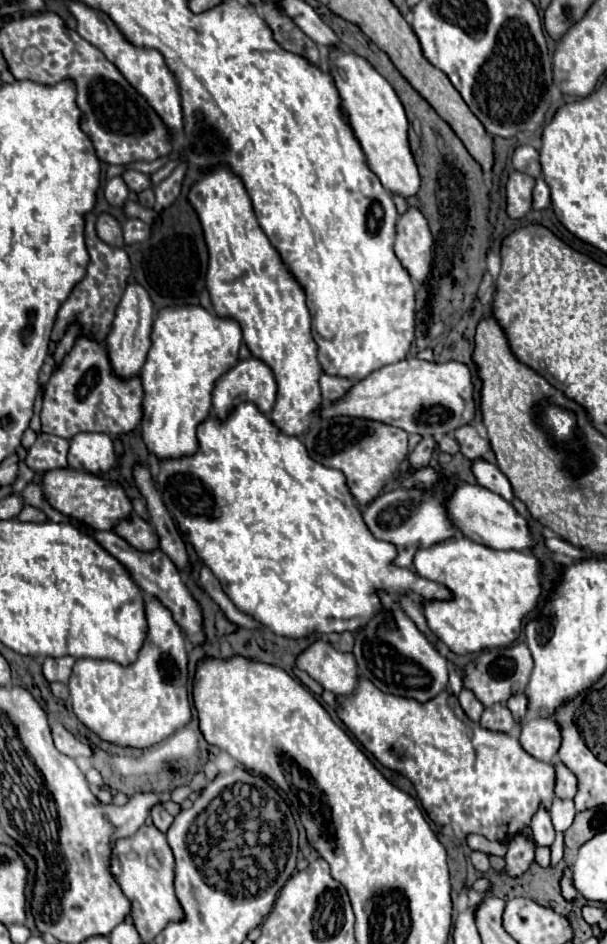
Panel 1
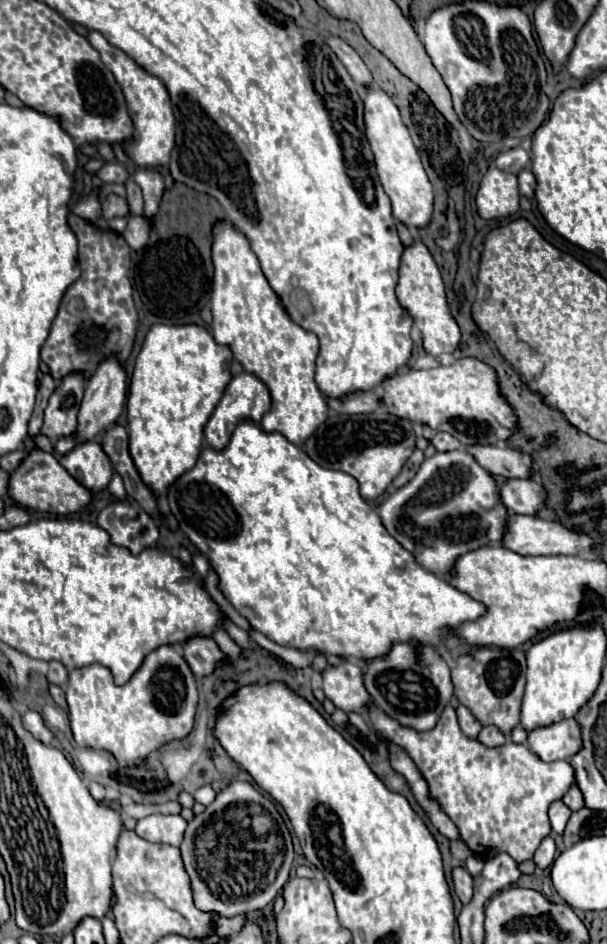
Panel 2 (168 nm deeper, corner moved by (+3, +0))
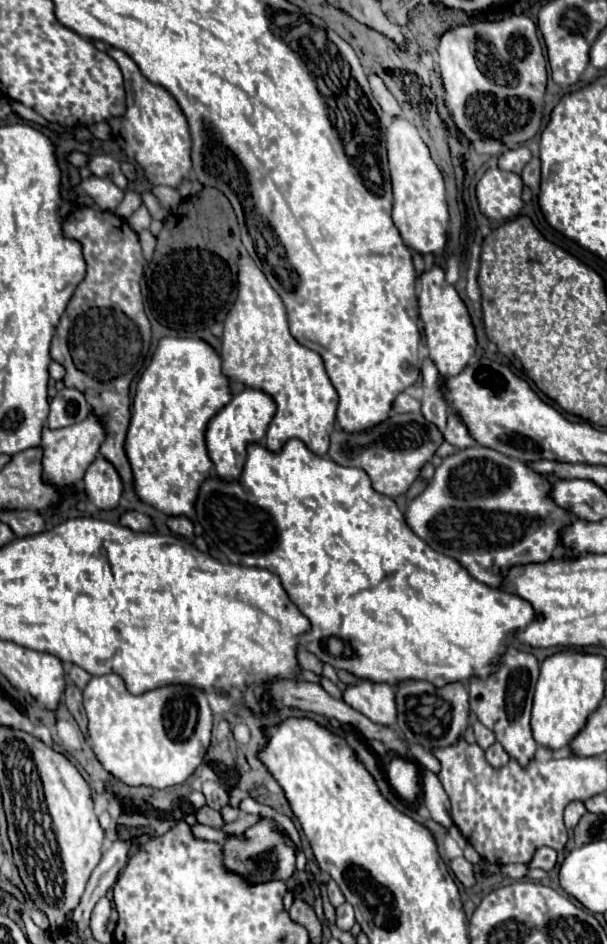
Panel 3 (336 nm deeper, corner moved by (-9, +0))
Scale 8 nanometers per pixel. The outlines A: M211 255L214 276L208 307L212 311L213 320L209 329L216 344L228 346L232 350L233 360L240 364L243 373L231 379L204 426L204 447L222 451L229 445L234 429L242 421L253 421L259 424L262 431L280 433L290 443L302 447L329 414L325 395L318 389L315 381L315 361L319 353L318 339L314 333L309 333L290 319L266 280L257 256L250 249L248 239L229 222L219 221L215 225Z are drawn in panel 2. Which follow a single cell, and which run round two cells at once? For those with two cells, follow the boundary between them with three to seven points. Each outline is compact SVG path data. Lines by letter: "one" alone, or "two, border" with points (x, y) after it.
A: two, border (243, 372), (253, 374), (265, 386), (270, 396), (269, 409), (261, 417), (259, 423)

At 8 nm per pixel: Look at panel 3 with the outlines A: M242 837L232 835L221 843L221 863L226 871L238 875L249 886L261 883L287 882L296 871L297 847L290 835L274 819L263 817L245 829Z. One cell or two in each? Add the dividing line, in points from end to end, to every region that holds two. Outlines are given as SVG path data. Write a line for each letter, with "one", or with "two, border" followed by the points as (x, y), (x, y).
A: one

